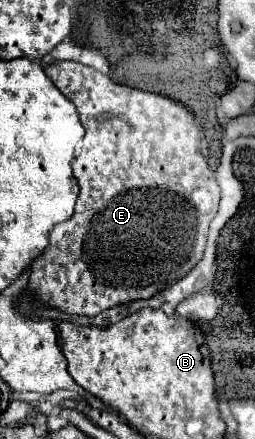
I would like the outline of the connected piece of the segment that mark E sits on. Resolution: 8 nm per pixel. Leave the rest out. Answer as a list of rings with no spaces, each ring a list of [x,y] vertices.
[[[54,62],[54,64],[46,66],[44,72],[56,84],[56,88],[76,106],[80,122],[86,130],[86,136],[80,142],[80,152],[72,160],[72,170],[74,170],[74,176],[76,176],[78,186],[80,186],[80,194],[78,194],[78,200],[76,200],[74,216],[70,220],[66,220],[66,224],[54,226],[54,230],[50,232],[48,248],[30,266],[30,282],[28,282],[26,292],[18,298],[18,302],[20,302],[20,308],[36,310],[40,306],[44,306],[44,308],[48,306],[48,308],[56,308],[60,312],[72,314],[72,316],[92,318],[92,316],[108,310],[108,308],[128,304],[132,300],[146,300],[146,298],[156,296],[164,288],[170,288],[172,284],[176,284],[176,280],[184,278],[196,266],[196,262],[200,262],[200,258],[204,254],[204,246],[206,246],[208,226],[212,222],[212,216],[216,216],[216,204],[220,202],[220,186],[216,182],[214,172],[212,172],[206,156],[202,154],[200,130],[194,122],[194,116],[180,102],[174,102],[174,100],[170,100],[166,96],[160,96],[160,94],[136,90],[136,88],[130,88],[130,86],[124,86],[124,84],[116,84],[106,74],[102,74],[102,72],[98,72],[90,66],[82,66],[78,62]]]

